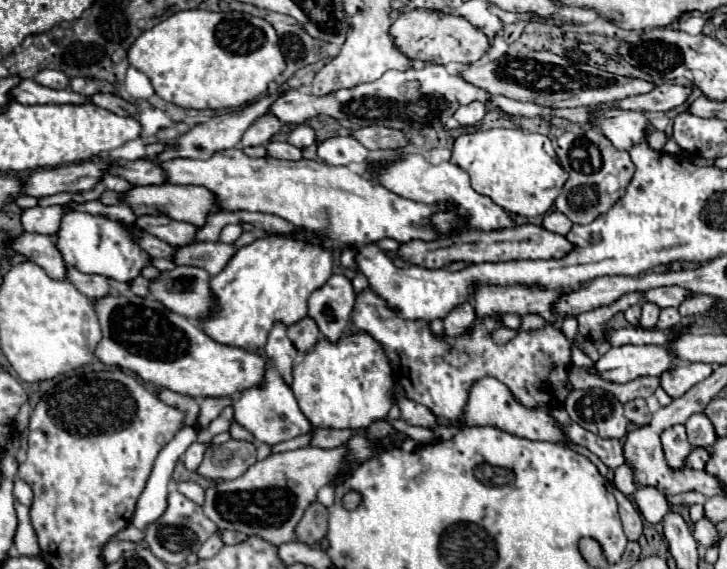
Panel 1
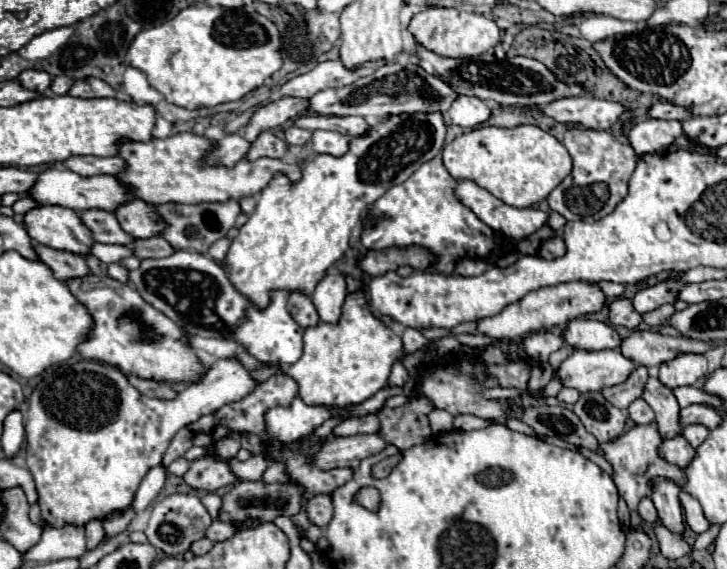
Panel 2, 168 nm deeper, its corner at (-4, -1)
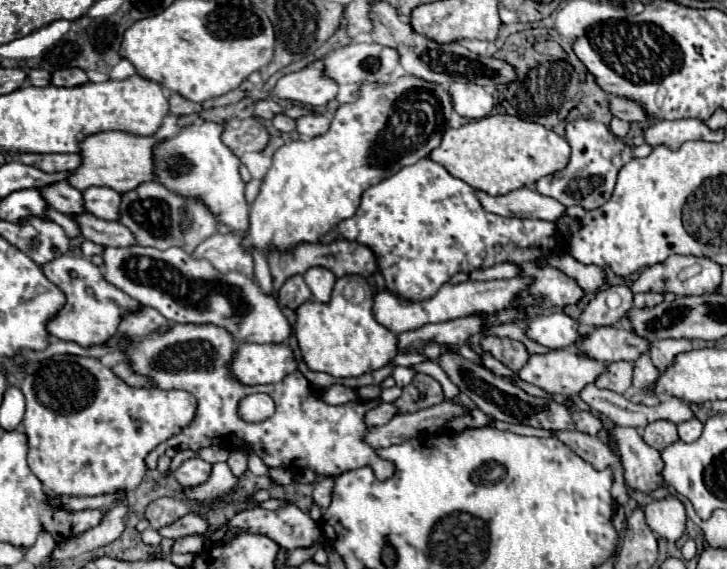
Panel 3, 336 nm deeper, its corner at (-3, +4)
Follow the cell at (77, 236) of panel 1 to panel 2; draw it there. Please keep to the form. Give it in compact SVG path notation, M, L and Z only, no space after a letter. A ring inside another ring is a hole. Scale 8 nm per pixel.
M38 205L24 213L24 227L30 239L50 245L52 249L66 249L70 253L90 253L92 237L82 229L78 213L60 205Z

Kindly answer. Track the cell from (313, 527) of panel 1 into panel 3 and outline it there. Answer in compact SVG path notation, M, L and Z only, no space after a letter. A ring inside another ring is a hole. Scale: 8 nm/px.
M321 478L317 480L315 484L315 490L313 490L313 502L321 508L327 508L331 504L331 492L333 492L333 478Z

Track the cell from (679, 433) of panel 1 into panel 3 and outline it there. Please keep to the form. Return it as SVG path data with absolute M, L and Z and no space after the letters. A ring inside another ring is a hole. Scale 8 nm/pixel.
M643 354L637 362L633 362L633 366L635 366L633 386L637 390L651 390L653 384L659 380L661 372L653 366L653 362L649 360L649 354Z

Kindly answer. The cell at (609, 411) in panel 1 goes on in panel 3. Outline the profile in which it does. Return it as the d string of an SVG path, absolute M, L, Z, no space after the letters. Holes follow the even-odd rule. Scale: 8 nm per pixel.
M575 410L571 416L573 416L573 420L575 420L577 430L581 430L581 432L585 432L585 434L597 436L597 434L603 430L601 418L595 416L595 414L589 412L589 410Z

